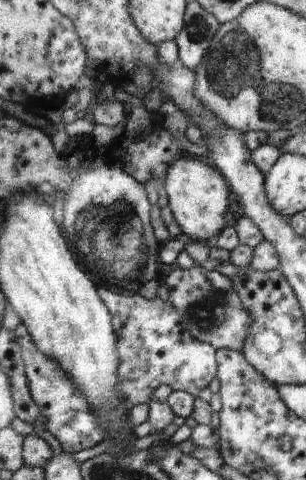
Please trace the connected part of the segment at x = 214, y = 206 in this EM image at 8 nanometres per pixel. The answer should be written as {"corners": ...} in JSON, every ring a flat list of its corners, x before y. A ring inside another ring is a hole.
{"corners":[[189,154,180,156,168,167,164,187,182,237,192,242,212,243,225,227,225,215,231,203,230,198,233,197,229,184,218,168,195,160]]}

